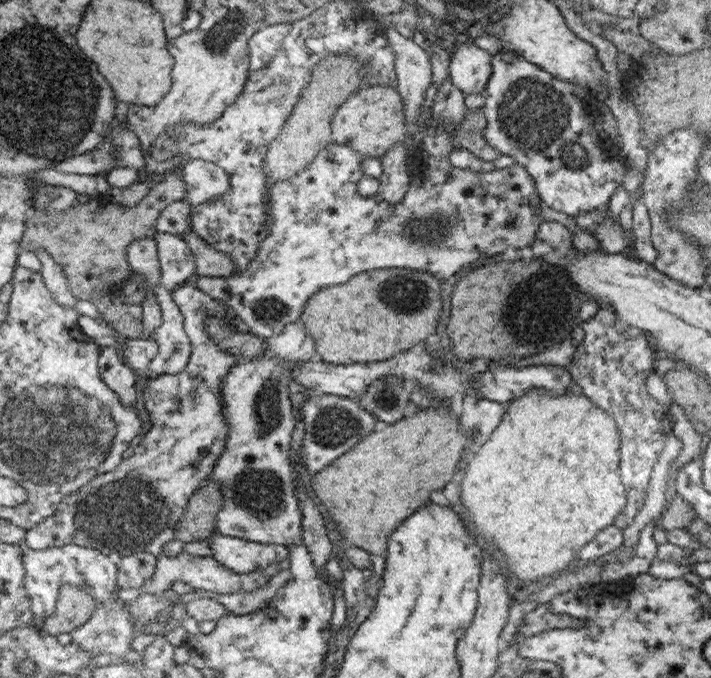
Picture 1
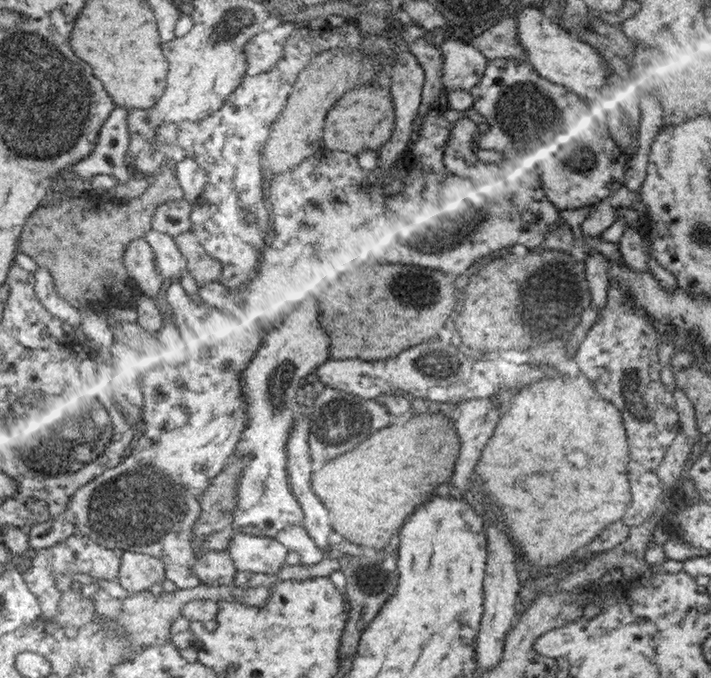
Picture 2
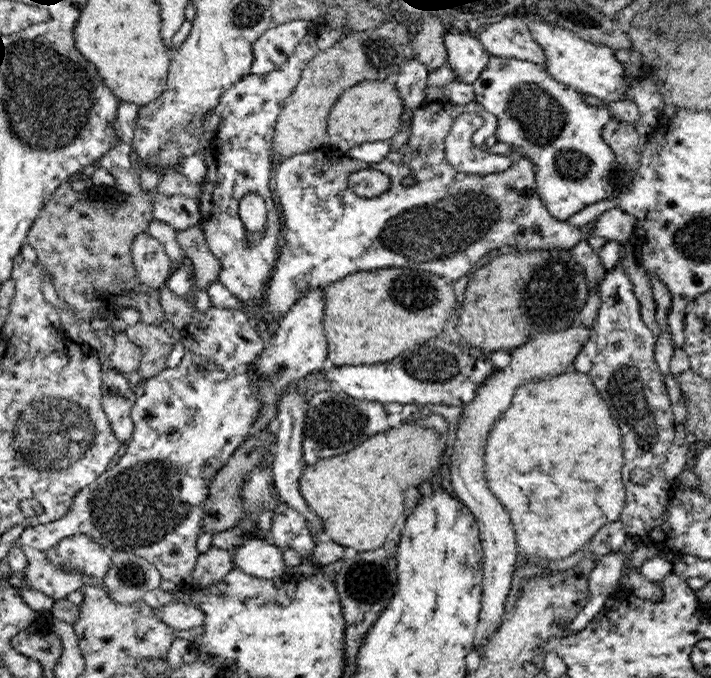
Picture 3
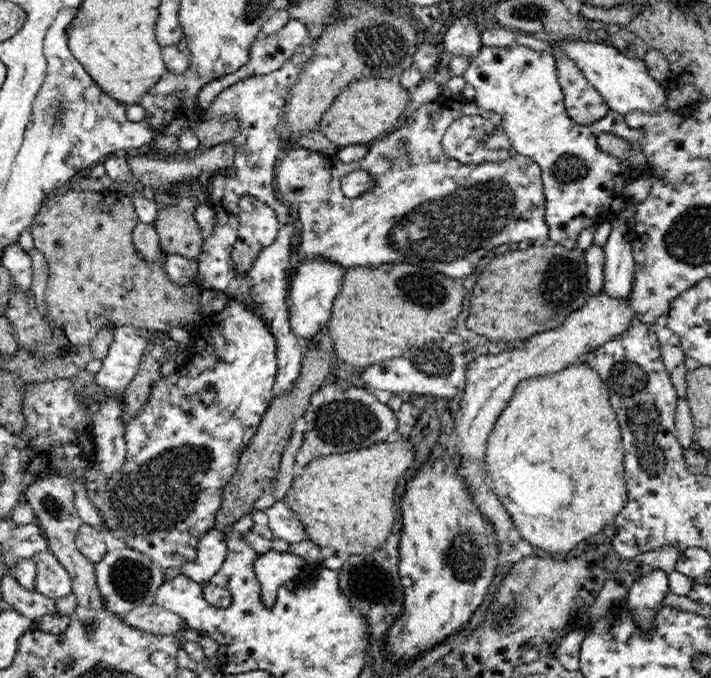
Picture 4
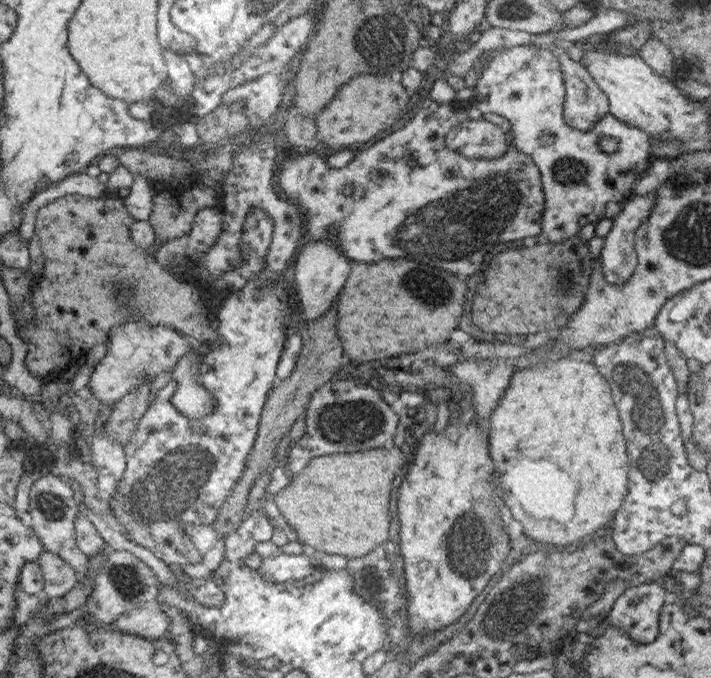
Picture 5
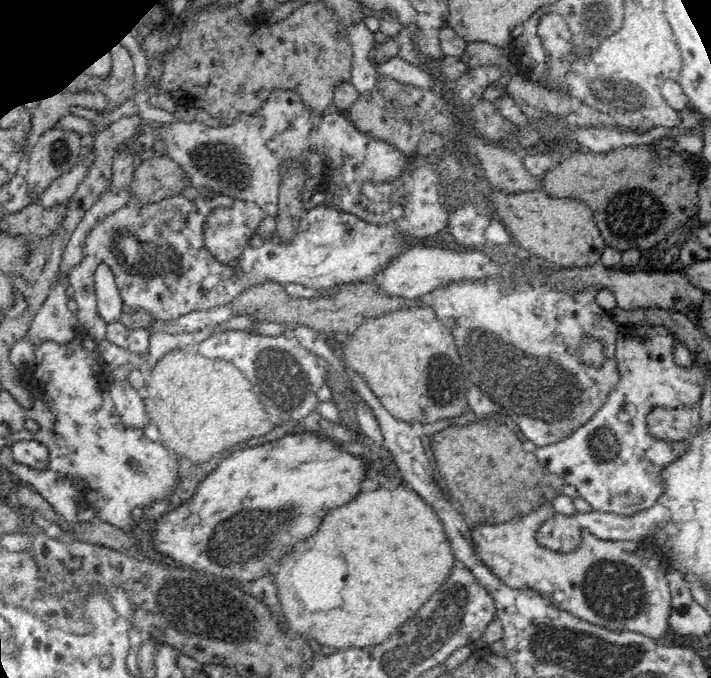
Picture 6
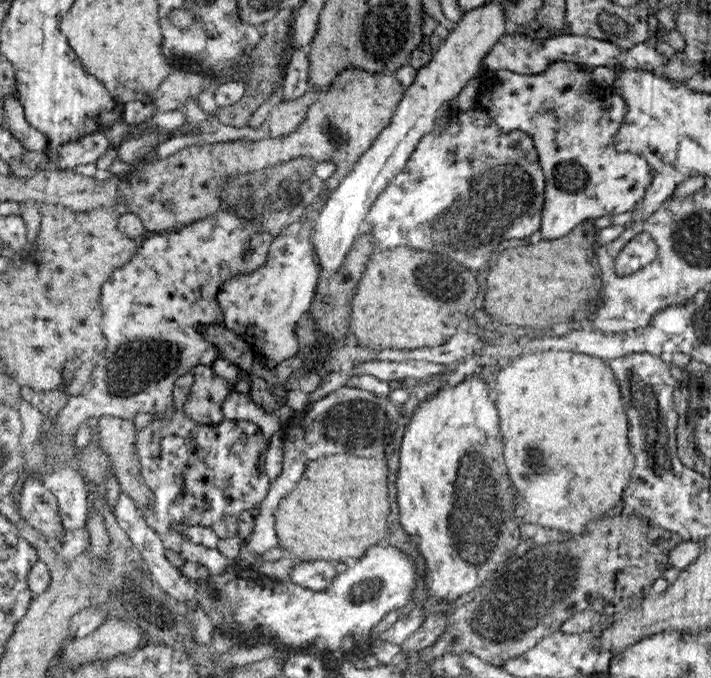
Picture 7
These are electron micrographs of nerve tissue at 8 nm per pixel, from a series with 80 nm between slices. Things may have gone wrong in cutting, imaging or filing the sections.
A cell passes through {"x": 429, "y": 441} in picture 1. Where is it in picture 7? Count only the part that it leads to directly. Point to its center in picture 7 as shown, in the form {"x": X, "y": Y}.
{"x": 341, "y": 508}

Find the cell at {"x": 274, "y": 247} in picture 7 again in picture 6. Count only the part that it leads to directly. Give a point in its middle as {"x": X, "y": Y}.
{"x": 157, "y": 256}

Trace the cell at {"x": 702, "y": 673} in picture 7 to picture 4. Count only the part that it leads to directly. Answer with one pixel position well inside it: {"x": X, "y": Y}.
{"x": 617, "y": 658}

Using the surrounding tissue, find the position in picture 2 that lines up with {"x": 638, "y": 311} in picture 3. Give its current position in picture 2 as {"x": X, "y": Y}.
{"x": 644, "y": 308}

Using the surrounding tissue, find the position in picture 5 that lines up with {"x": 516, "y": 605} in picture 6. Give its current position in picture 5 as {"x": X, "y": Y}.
{"x": 666, "y": 329}

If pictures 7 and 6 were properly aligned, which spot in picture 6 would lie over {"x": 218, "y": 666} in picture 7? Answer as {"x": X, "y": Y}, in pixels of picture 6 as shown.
{"x": 3, "y": 379}

